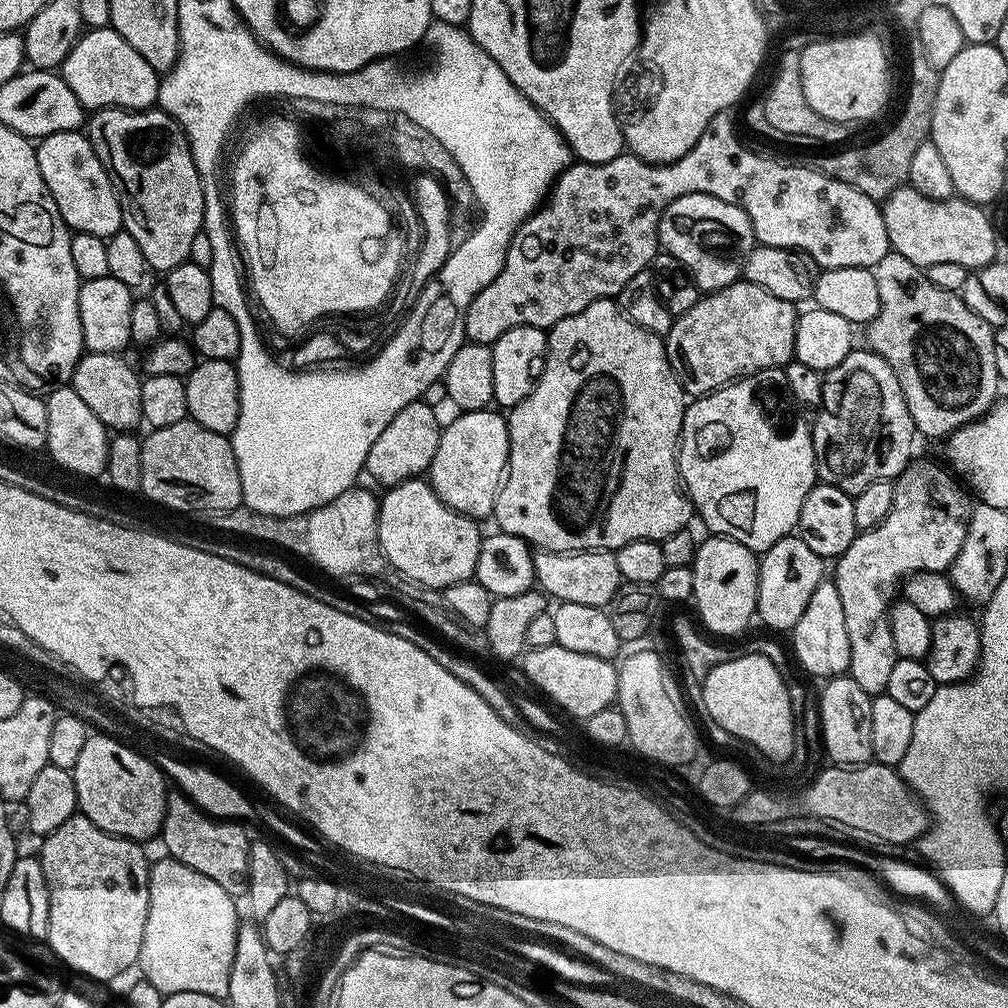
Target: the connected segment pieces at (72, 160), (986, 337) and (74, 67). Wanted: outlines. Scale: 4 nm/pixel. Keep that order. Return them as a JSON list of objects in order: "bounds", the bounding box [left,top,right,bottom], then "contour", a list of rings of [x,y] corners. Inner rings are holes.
[{"bounds":[35,131,124,238],"contour":[[[83,131],[50,134],[43,137],[35,149],[38,170],[42,170],[42,178],[58,206],[58,214],[62,214],[72,232],[107,238],[123,229],[124,219],[116,187]]]},{"bounds":[866,250,1002,438],"contour":[[[889,250],[886,258],[876,264],[874,271],[880,309],[866,326],[867,347],[877,352],[898,378],[917,433],[921,437],[924,435],[947,438],[963,424],[969,424],[979,416],[986,415],[992,405],[997,403],[1002,387],[998,362],[994,362],[996,333],[992,325],[978,318],[978,314],[974,314],[970,306],[966,306],[963,295],[950,290],[938,290],[938,286],[928,280],[925,269],[902,258],[902,254]]]},{"bounds":[58,26,161,110],"contour":[[[111,26],[85,31],[70,50],[70,54],[66,54],[58,71],[64,77],[66,86],[74,90],[74,98],[78,98],[78,102],[85,110],[98,108],[143,110],[153,107],[160,94],[161,77],[152,69],[150,62],[146,62],[146,58],[142,58],[142,54],[138,54],[138,50],[134,50],[134,46],[130,46],[130,42],[126,42],[126,38],[122,38],[122,34],[118,34]]]}]

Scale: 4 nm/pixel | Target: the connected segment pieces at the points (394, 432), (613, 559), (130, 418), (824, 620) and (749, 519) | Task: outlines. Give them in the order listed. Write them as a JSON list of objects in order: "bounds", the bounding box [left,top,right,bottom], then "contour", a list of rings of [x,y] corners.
[{"bounds":[366,402,442,486],"contour":[[[417,402],[402,406],[398,414],[378,434],[378,442],[370,446],[370,454],[366,465],[367,475],[376,476],[383,486],[401,484],[407,480],[415,480],[425,475],[426,469],[434,462],[434,452],[438,450],[442,420],[432,413],[432,408],[425,402]]]},{"bounds":[533,550,621,609],"contour":[[[589,550],[586,552],[545,552],[533,555],[534,574],[539,591],[553,601],[565,604],[578,602],[581,606],[607,609],[610,598],[620,589],[621,578],[618,558],[612,550]]]},{"bounds":[70,351,144,433],"contour":[[[85,351],[84,355],[76,363],[76,369],[72,371],[70,381],[70,387],[78,394],[78,398],[82,398],[82,402],[86,402],[86,406],[90,406],[90,410],[94,410],[94,414],[98,414],[98,418],[105,428],[115,430],[117,433],[135,429],[135,424],[139,425],[144,418],[142,414],[142,376],[139,371],[136,373],[123,360],[124,358],[123,355],[114,352]]]},{"bounds":[790,578,850,676],"contour":[[[825,578],[814,590],[810,603],[802,618],[798,618],[795,628],[790,633],[791,651],[796,651],[795,659],[812,676],[843,676],[850,666],[850,634],[846,634],[846,614],[842,614],[842,598],[838,598],[838,590],[831,579]]]},{"bounds":[678,376,818,554],"contour":[[[743,376],[741,380],[733,380],[731,384],[726,384],[722,388],[710,392],[706,396],[693,399],[685,407],[684,421],[680,427],[680,442],[678,445],[678,463],[680,466],[680,478],[683,487],[686,489],[686,495],[692,501],[692,506],[697,517],[704,519],[704,524],[709,529],[709,533],[717,536],[725,536],[734,542],[742,542],[750,551],[762,554],[774,542],[778,542],[784,536],[793,535],[797,531],[796,523],[802,514],[802,502],[806,502],[806,494],[818,482],[816,475],[816,455],[812,445],[812,434],[810,428],[796,428],[792,436],[782,436],[782,434],[773,434],[768,432],[768,424],[760,420],[760,412],[756,412],[756,404],[752,404],[752,380],[748,376]]]}]

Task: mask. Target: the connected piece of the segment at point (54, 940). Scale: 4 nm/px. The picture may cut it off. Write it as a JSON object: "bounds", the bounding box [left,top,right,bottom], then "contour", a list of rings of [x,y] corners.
{"bounds":[38,814,150,980],"contour":[[[82,814],[62,822],[41,844],[38,859],[50,898],[46,944],[53,957],[92,980],[112,980],[127,968],[135,969],[150,910],[150,859],[143,847],[94,826]]]}

